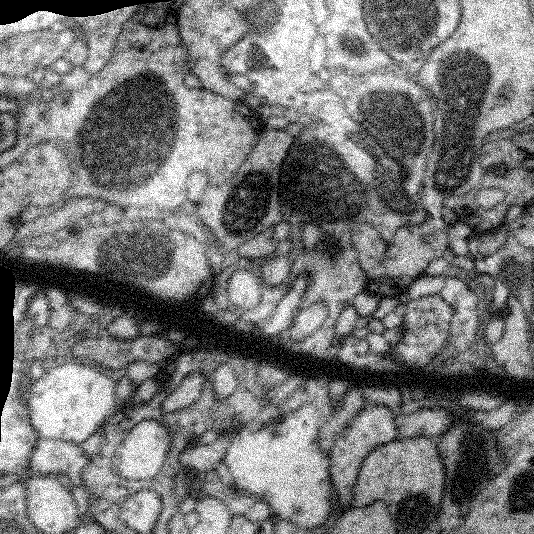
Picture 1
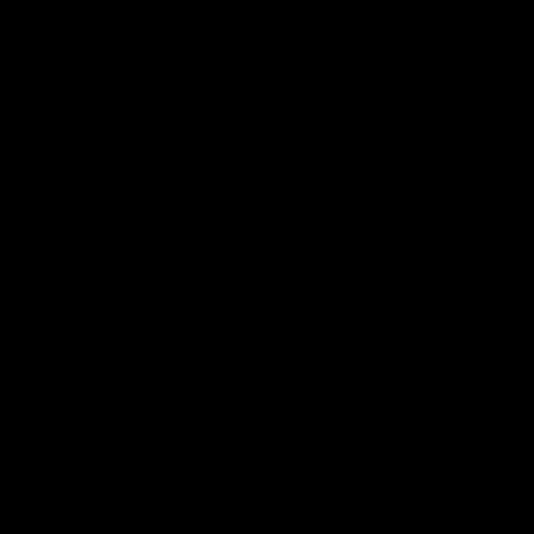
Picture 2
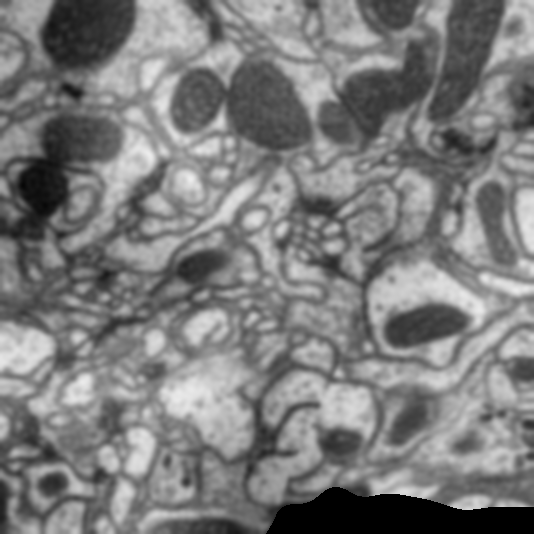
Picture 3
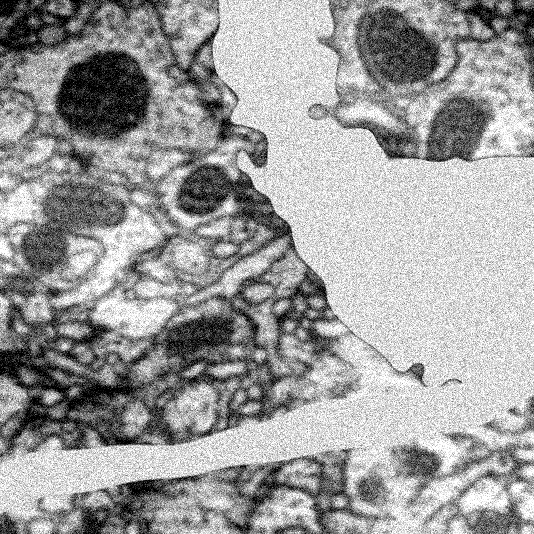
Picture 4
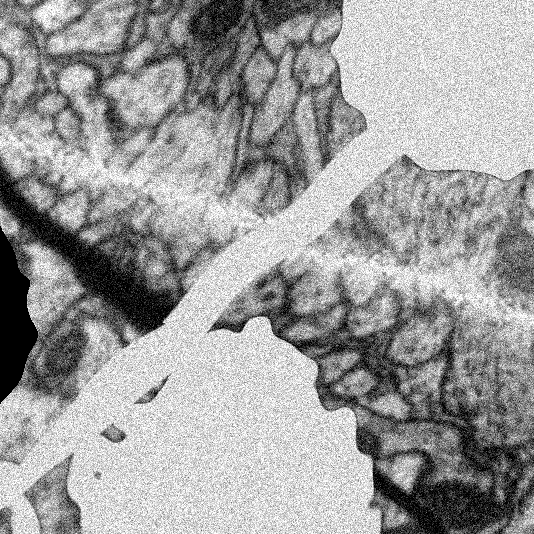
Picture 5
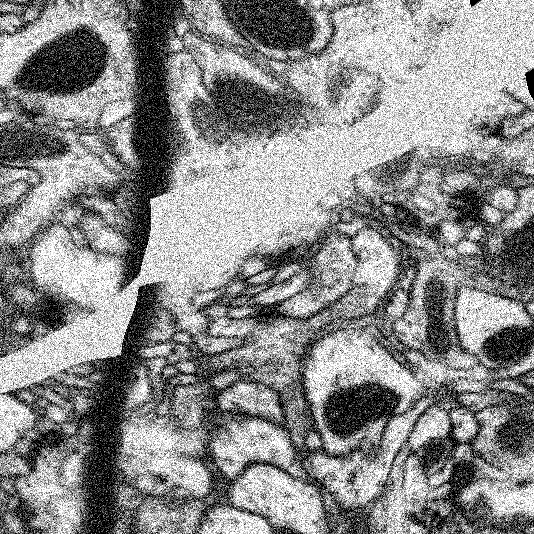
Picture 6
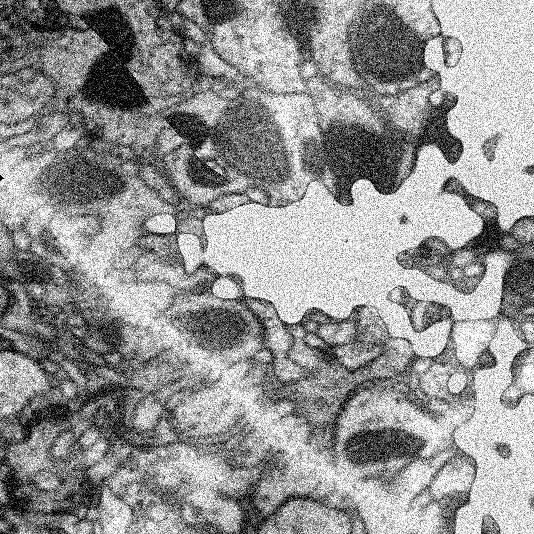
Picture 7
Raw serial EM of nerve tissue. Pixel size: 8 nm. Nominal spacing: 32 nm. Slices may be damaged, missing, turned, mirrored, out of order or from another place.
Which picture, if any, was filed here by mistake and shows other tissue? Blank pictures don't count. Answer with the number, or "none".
5

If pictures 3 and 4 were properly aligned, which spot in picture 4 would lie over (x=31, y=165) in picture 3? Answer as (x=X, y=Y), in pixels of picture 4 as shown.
(x=35, y=228)

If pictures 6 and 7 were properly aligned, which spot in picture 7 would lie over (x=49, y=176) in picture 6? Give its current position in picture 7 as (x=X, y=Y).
(x=109, y=222)

